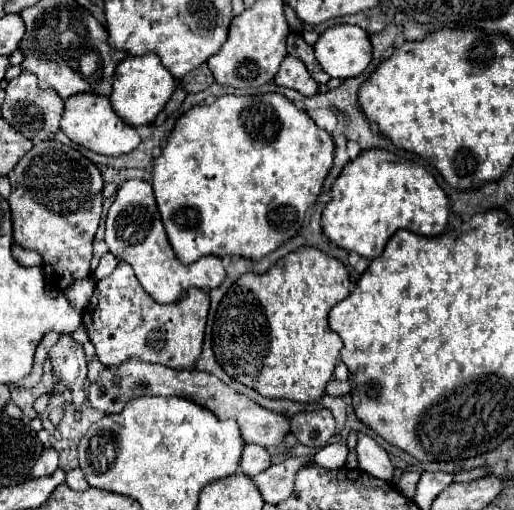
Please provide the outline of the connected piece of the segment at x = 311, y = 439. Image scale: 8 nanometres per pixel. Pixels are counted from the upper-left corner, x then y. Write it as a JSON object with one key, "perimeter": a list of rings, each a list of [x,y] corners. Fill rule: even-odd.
{"perimeter":[[[328,409],[312,413],[296,413],[290,419],[290,433],[308,447],[324,447],[334,435],[334,417]]]}

